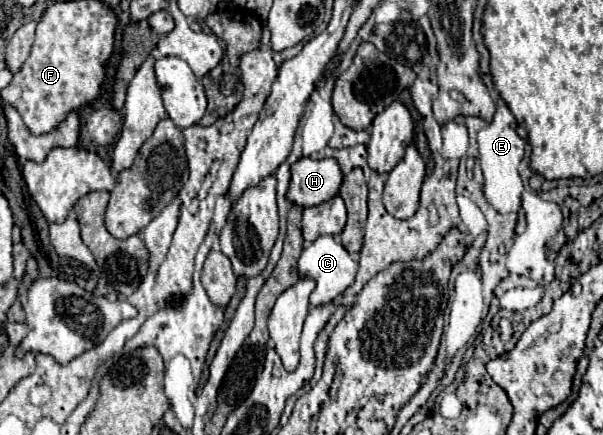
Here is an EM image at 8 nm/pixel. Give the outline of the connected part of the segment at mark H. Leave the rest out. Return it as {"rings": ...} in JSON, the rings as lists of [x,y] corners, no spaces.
{"rings":[[[300,158],[292,164],[292,178],[286,198],[298,206],[318,206],[338,194],[342,172],[334,158]]]}

